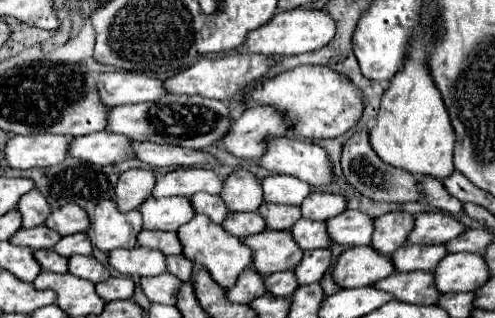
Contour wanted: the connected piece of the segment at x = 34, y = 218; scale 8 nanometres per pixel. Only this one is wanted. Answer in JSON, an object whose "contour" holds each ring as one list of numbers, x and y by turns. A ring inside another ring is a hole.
{"contour":[[31,190,25,196,21,196,17,210,23,216,23,228,33,228,33,226,45,224,47,216,51,214,49,204,39,190]]}

